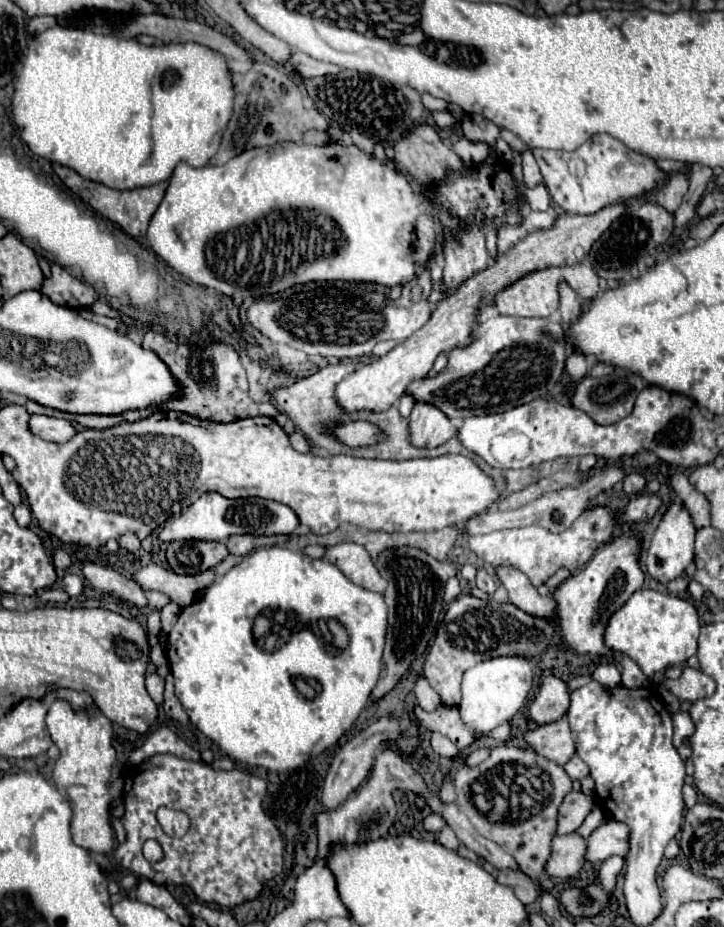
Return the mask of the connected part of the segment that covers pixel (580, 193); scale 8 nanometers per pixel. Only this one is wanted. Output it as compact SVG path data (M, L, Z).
M606 133L594 135L572 153L548 149L534 149L532 153L540 165L544 185L554 203L566 213L576 215L592 215L606 205L628 201L654 189L658 181L666 179L666 173L662 173L652 159L630 151L624 143Z

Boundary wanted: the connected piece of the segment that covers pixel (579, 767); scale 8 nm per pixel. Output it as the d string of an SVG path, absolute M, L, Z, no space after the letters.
M574 755L574 757L564 765L564 769L566 769L566 773L570 775L570 779L572 779L572 781L582 781L584 777L588 777L588 775L590 775L588 765L586 765L578 755Z

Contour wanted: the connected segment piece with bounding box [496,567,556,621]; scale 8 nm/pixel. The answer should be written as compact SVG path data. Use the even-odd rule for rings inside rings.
M496 567L496 575L500 583L506 587L512 605L538 619L548 619L548 621L554 619L556 615L554 597L552 595L542 597L522 571L510 567Z

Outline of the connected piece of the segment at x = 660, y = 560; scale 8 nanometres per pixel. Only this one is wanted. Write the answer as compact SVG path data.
M680 503L670 505L670 509L666 511L658 529L652 535L648 557L646 557L646 569L658 583L668 583L680 577L684 569L694 561L694 535L696 535L696 527L692 525L688 511Z

